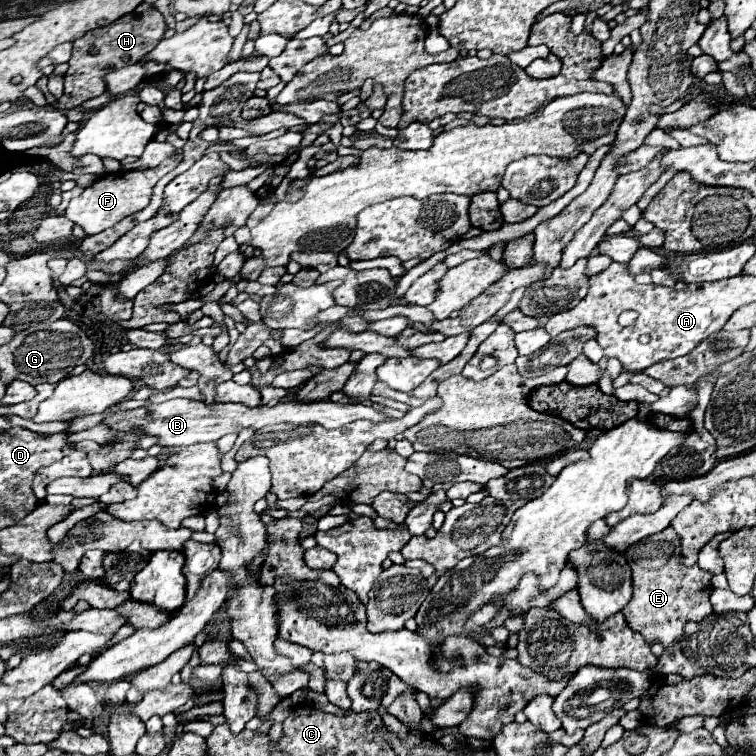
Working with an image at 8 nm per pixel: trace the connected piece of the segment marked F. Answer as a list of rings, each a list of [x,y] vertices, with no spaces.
[[[172,158],[172,160],[164,160],[162,164],[158,164],[156,168],[148,168],[148,170],[130,170],[130,172],[114,172],[114,174],[106,174],[102,178],[98,178],[92,186],[88,186],[80,196],[72,198],[64,216],[76,224],[82,226],[82,230],[92,236],[98,234],[106,228],[112,228],[114,224],[118,224],[122,218],[144,210],[150,204],[152,198],[152,188],[154,184],[166,176],[170,170],[174,170],[178,166],[180,158]]]

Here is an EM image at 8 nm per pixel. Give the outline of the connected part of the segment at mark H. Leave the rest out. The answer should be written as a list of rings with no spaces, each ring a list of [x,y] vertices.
[[[142,2],[132,14],[126,14],[118,18],[116,22],[102,26],[98,30],[86,32],[86,36],[80,36],[72,42],[72,58],[68,60],[68,72],[64,74],[64,96],[62,100],[74,102],[74,106],[80,106],[82,102],[100,96],[106,92],[104,76],[108,68],[124,68],[134,62],[138,62],[142,56],[152,52],[156,44],[164,38],[166,22],[164,16],[152,6]]]

